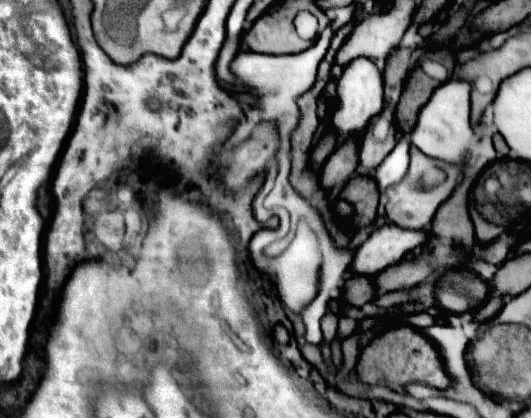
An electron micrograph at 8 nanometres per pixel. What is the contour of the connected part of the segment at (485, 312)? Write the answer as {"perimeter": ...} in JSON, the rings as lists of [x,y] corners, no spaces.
{"perimeter":[[[492,293],[490,301],[484,301],[482,307],[473,315],[473,320],[478,322],[490,321],[502,307],[502,297]]]}

